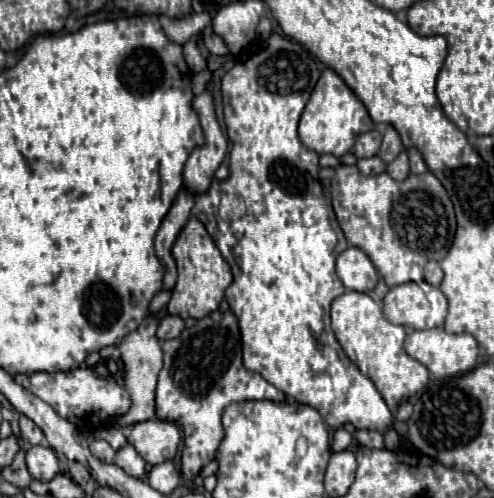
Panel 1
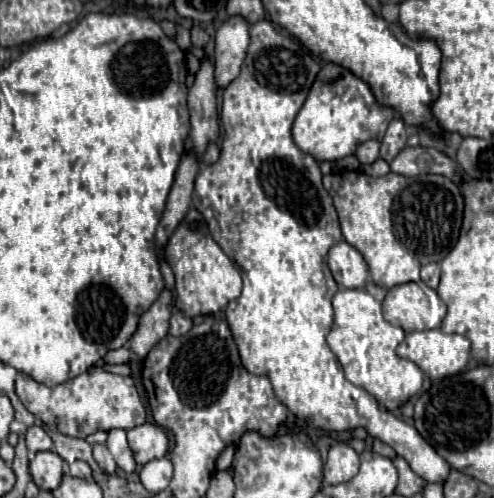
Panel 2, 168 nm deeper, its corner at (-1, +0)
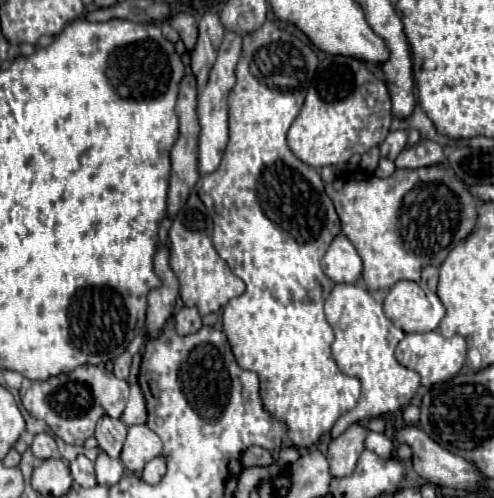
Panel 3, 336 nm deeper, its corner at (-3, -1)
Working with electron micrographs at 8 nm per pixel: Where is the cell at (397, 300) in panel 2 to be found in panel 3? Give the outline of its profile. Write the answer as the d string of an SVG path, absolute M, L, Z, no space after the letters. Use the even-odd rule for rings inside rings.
M396 282L388 296L384 298L384 314L394 326L402 328L406 334L429 332L436 326L432 324L430 296L416 282Z

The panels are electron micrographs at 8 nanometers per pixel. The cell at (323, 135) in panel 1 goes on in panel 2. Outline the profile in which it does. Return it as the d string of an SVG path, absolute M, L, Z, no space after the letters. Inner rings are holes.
M326 63L316 75L308 99L296 115L292 139L300 147L300 151L312 155L316 161L336 161L346 155L352 155L356 147L366 139L380 141L392 117L394 111L380 107L370 87L362 79L358 79L340 65Z

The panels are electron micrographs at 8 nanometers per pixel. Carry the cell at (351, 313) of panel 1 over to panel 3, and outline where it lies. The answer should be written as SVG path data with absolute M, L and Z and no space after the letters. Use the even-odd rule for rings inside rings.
M336 284L326 298L324 304L324 314L328 324L332 326L336 340L332 344L332 354L338 364L338 368L346 376L354 376L362 384L362 394L352 412L342 416L334 428L332 436L342 434L342 424L344 428L352 422L366 420L366 418L378 418L388 412L396 412L398 408L410 404L412 396L416 394L420 386L420 376L414 370L408 370L400 366L394 358L394 350L398 342L404 338L404 332L396 328L382 310L382 304L378 304L368 290L356 286L356 284Z

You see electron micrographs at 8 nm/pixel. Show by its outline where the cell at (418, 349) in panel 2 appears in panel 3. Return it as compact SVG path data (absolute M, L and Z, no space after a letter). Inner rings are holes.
M424 332L424 334L406 334L404 340L396 348L396 360L414 372L420 374L422 386L432 386L436 382L446 382L454 378L466 360L466 342L462 336L444 338L440 332Z

